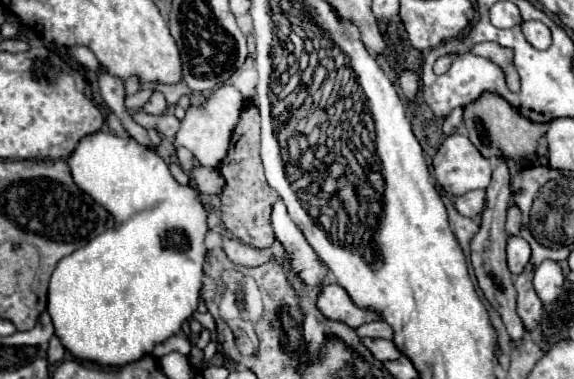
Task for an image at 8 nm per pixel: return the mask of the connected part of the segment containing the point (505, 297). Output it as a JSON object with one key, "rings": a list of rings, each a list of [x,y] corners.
{"rings":[[[504,159],[498,161],[498,165],[492,171],[492,181],[486,189],[486,209],[482,211],[482,223],[480,223],[480,231],[472,237],[470,241],[470,261],[478,279],[478,285],[484,293],[484,297],[488,299],[488,303],[500,313],[506,331],[510,335],[510,339],[514,343],[522,341],[526,335],[526,329],[522,325],[522,319],[516,313],[516,289],[514,289],[514,279],[512,273],[508,271],[506,265],[506,243],[508,243],[508,233],[504,231],[504,221],[506,221],[506,209],[510,203],[512,191],[510,191],[510,173],[508,173],[508,165]]]}

